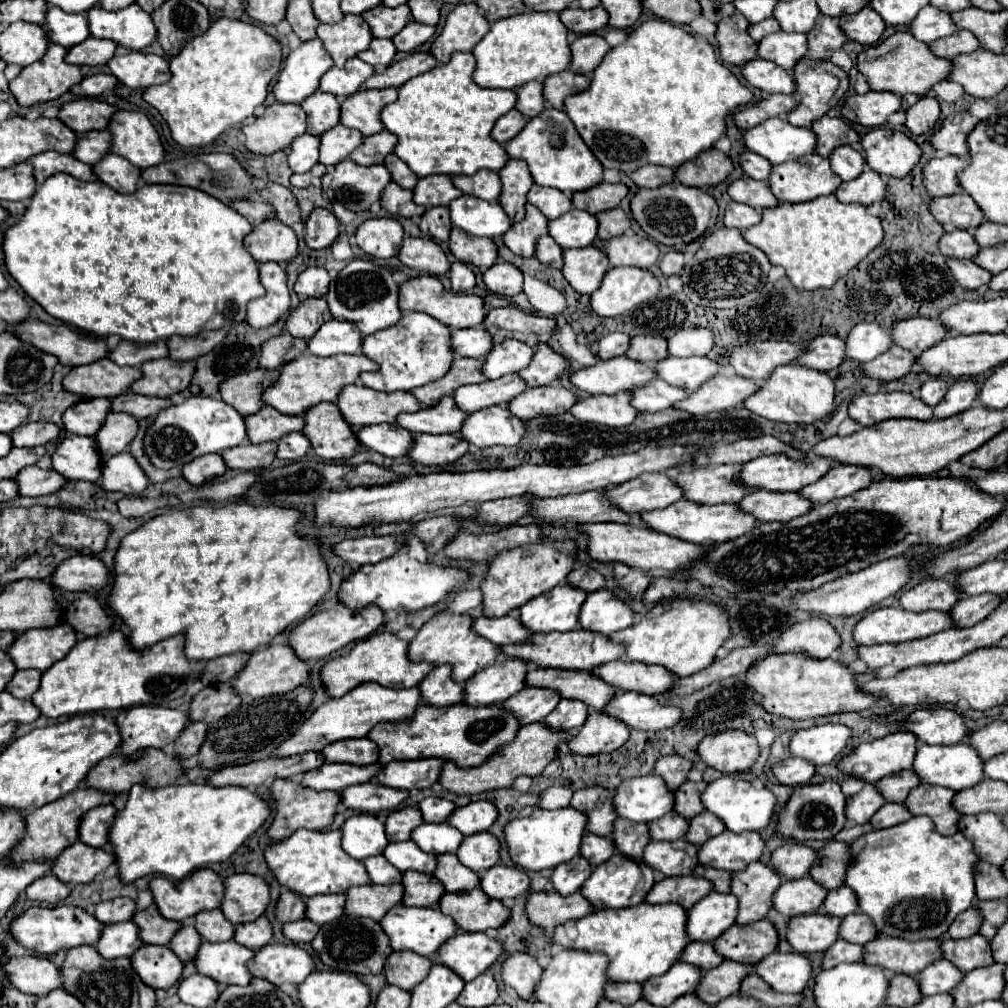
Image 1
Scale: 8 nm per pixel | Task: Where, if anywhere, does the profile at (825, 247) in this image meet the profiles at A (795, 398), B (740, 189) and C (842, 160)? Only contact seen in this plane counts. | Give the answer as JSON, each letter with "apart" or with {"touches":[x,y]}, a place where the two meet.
{"A":"apart","B":{"touches":[771,207]},"C":"apart"}

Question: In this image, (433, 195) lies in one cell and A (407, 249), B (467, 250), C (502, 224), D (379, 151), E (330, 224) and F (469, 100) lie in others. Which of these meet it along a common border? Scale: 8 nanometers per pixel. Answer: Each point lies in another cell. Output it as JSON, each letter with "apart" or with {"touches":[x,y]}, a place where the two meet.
{"A":"apart","B":"apart","C":{"touches":[454,199]},"D":"apart","E":"apart","F":{"touches":[436,174]}}

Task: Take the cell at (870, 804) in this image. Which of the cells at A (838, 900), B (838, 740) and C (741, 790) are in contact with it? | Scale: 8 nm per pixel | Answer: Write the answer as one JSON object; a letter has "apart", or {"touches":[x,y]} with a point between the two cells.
{"A":"apart","B":"apart","C":"apart"}

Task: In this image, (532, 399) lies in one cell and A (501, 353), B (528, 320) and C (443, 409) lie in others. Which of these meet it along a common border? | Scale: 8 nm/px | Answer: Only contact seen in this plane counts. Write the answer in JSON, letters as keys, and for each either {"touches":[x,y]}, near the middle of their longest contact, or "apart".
{"A":"apart","B":"apart","C":"apart"}

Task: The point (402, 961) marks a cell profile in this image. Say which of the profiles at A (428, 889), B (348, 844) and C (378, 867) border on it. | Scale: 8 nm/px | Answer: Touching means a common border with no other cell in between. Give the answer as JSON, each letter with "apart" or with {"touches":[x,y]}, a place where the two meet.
{"A":"apart","B":"apart","C":"apart"}

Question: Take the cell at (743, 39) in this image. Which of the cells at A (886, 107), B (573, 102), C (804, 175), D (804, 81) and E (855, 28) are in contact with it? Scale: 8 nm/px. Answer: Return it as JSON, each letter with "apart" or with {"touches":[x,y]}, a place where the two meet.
{"A":"apart","B":{"touches":[722,60]},"C":"apart","D":"apart","E":"apart"}

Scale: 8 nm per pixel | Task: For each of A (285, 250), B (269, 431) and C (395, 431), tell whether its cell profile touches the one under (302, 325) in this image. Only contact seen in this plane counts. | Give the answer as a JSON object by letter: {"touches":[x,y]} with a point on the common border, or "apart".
{"A":"apart","B":"apart","C":"apart"}

